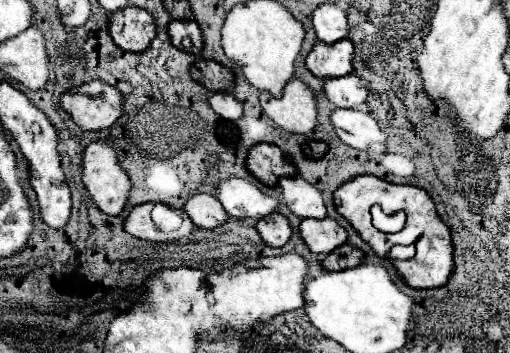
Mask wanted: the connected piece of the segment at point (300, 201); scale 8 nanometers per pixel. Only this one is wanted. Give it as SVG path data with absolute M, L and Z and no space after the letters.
M282 178L280 182L282 196L288 204L288 208L300 216L300 218L324 218L326 216L326 206L322 192L314 186L308 184L304 178Z

